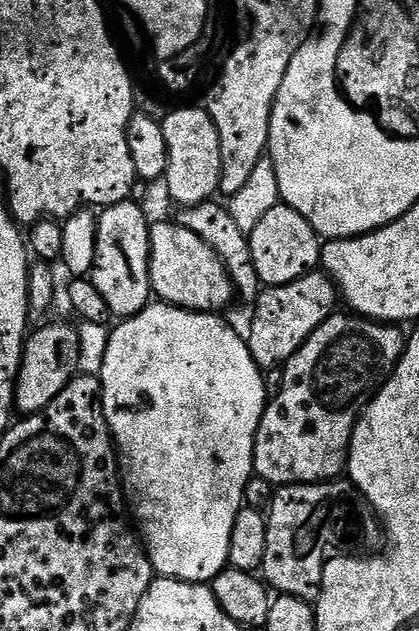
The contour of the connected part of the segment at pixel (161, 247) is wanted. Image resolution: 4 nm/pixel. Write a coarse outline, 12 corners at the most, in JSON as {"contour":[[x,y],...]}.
{"contour":[[178,222],[151,224],[151,290],[222,313],[236,295],[217,254]]}

